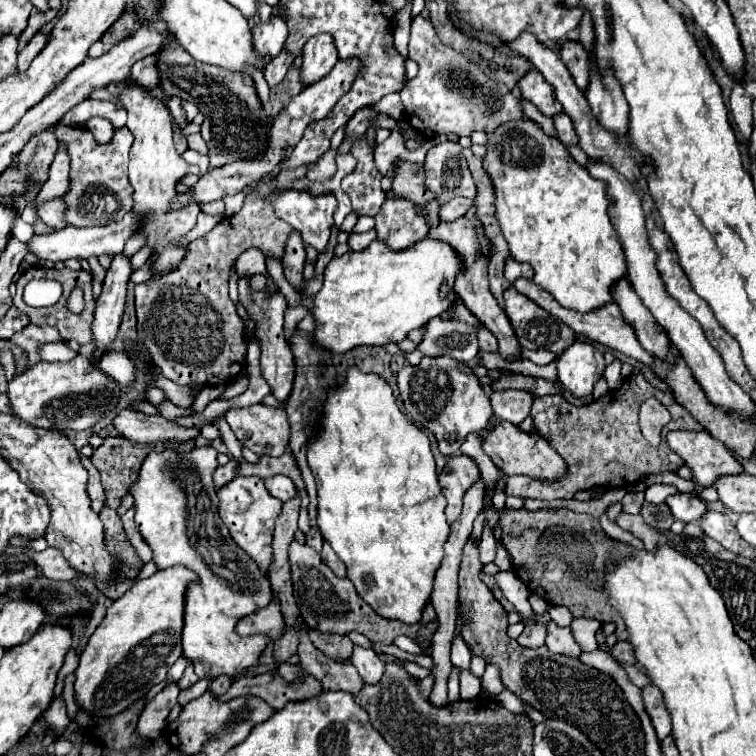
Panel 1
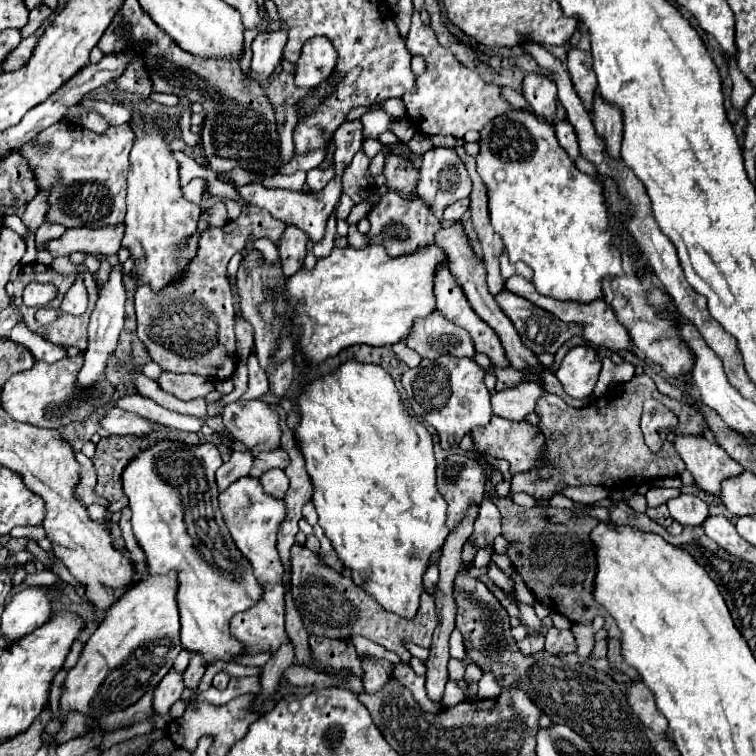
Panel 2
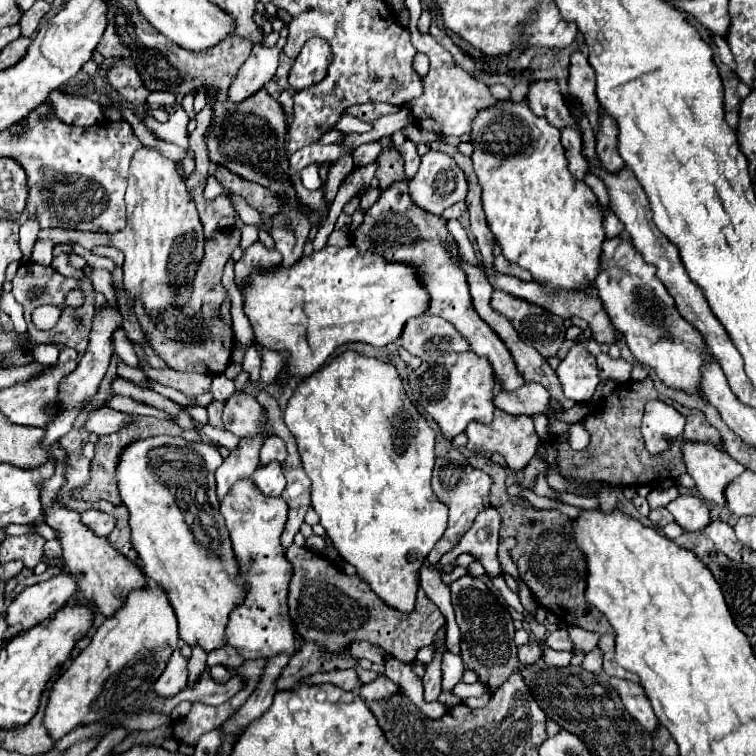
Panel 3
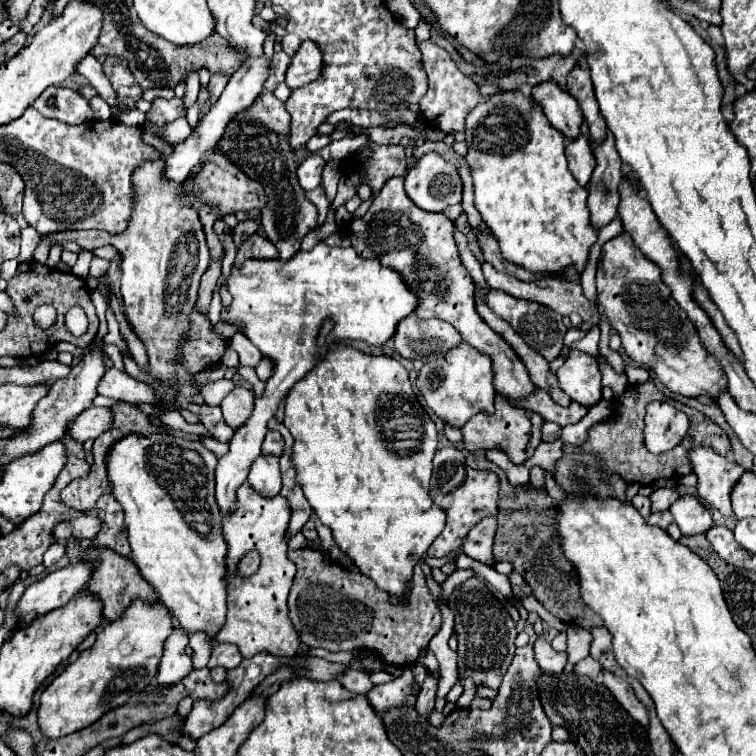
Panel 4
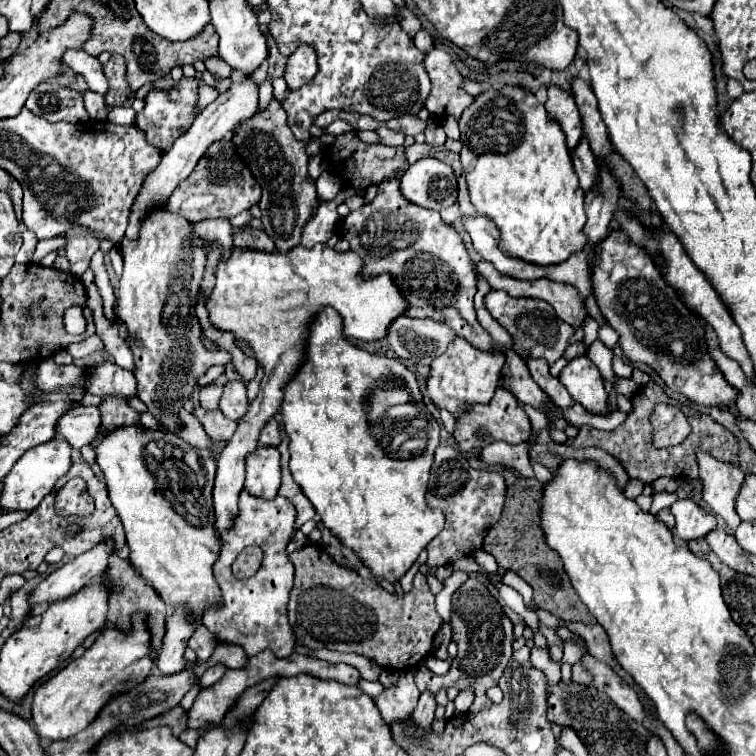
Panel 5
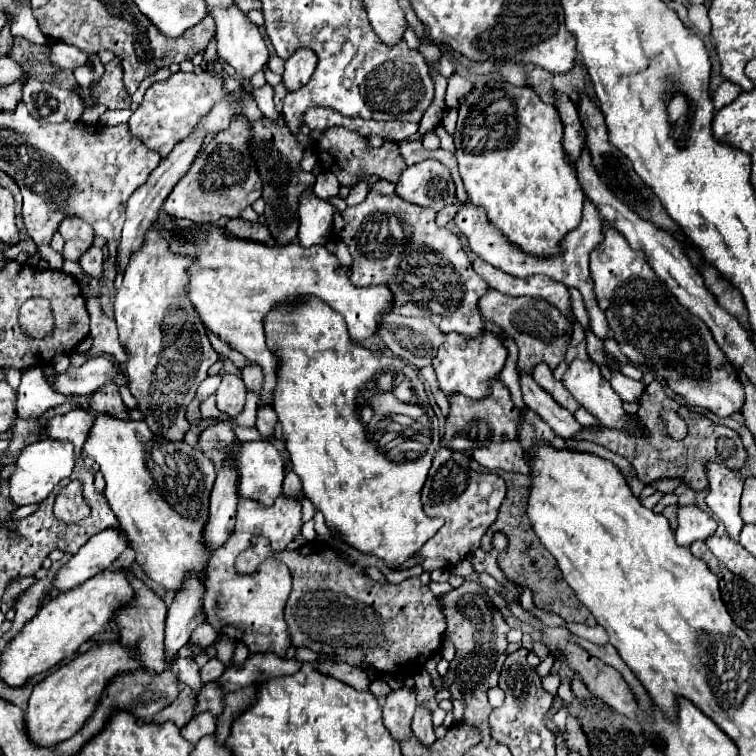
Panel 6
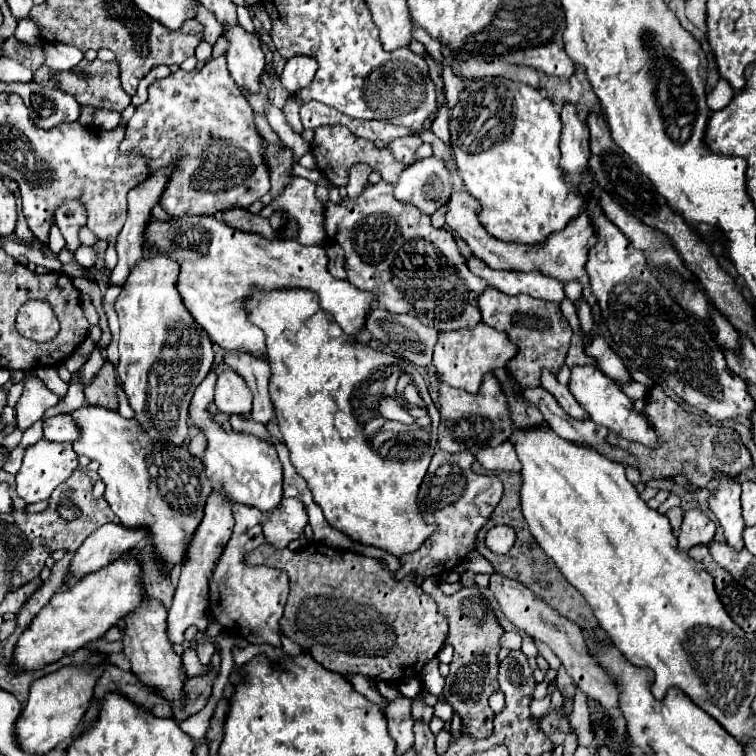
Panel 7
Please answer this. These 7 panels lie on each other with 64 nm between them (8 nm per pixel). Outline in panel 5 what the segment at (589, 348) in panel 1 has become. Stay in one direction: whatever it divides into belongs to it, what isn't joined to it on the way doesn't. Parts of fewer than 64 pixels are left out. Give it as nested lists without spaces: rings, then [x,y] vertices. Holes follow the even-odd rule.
[[[578,356],[566,364],[558,380],[570,392],[570,396],[580,402],[588,412],[610,416],[612,408],[608,404],[608,394],[600,376],[600,370],[590,364],[586,356]]]

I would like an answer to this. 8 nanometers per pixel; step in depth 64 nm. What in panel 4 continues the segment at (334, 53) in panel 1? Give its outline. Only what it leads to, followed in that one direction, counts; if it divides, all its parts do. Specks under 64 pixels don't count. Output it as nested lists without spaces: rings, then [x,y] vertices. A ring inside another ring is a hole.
[[[302,42],[296,54],[290,60],[288,72],[286,72],[286,84],[296,90],[304,84],[316,80],[322,72],[322,52],[316,46],[316,42]]]

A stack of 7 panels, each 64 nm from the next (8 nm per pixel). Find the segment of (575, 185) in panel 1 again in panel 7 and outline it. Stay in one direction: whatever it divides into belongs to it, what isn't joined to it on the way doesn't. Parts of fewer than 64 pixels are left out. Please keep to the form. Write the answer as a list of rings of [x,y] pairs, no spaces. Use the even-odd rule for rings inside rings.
[[[478,78],[466,82],[458,104],[450,110],[450,144],[458,172],[466,190],[480,202],[482,226],[500,240],[536,244],[548,234],[562,230],[582,210],[582,196],[570,190],[560,170],[560,130],[562,122],[550,98],[542,96],[538,88],[510,78]]]

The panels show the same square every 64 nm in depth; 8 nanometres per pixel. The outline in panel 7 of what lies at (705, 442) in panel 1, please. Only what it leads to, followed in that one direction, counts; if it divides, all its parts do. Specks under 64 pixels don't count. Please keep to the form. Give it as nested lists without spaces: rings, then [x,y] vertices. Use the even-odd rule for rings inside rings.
[[[722,476],[712,496],[708,498],[708,506],[714,512],[718,524],[722,526],[728,546],[732,546],[734,550],[742,550],[744,548],[742,532],[746,524],[742,520],[742,508],[740,508],[740,484],[732,478]]]

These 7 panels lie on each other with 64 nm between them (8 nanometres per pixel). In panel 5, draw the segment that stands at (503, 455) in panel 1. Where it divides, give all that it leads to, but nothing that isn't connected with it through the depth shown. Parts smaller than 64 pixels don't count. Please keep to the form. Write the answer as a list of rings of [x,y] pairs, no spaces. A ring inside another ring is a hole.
[[[504,386],[496,388],[494,398],[488,404],[470,404],[466,408],[466,412],[462,412],[456,418],[456,426],[454,426],[454,442],[462,452],[468,450],[478,450],[484,448],[496,440],[504,440],[508,444],[518,444],[518,442],[526,442],[530,436],[530,420],[526,416],[526,412],[522,410],[520,402],[514,398],[514,394],[510,390],[506,390]]]

